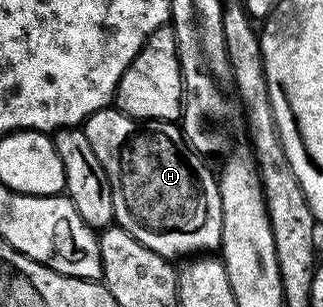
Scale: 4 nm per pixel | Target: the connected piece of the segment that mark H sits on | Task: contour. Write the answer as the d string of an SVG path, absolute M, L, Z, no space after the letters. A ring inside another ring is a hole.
M107 108L96 112L87 118L84 129L88 136L88 144L92 144L92 152L96 152L96 157L104 168L108 176L108 184L112 188L112 208L114 209L114 222L121 226L123 230L130 233L136 240L140 240L142 246L146 246L152 252L156 252L162 258L175 260L181 254L185 256L198 256L203 252L214 252L222 244L222 209L220 208L220 192L218 191L218 180L214 172L210 172L205 166L203 155L198 154L186 142L186 137L182 135L182 127L178 122L148 122L136 118L129 118L117 108Z

